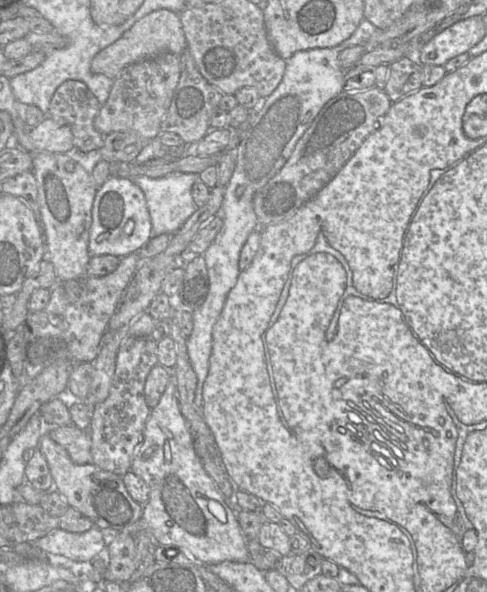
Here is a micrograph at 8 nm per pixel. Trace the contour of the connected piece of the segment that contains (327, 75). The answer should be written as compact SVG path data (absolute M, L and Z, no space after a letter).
M363 18L354 33L339 45L295 52L285 60L285 72L277 88L267 98L262 99L256 109L250 110L249 127L237 146L235 170L225 187L219 211L223 226L203 253L209 278L208 293L203 304L192 312L193 329L186 340L188 357L197 376L195 404L200 411L203 385L209 372L213 327L223 310L229 292L237 283L241 272L239 257L243 245L249 234L259 228L253 207L254 195L285 165L296 143L323 107L344 90L345 71L340 67L339 54L355 45L366 44L376 30L371 22Z

